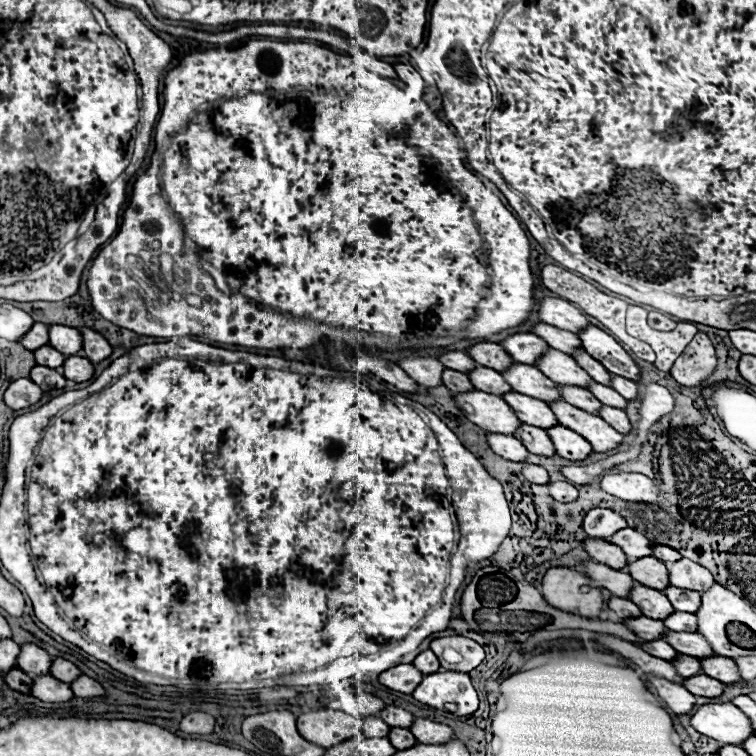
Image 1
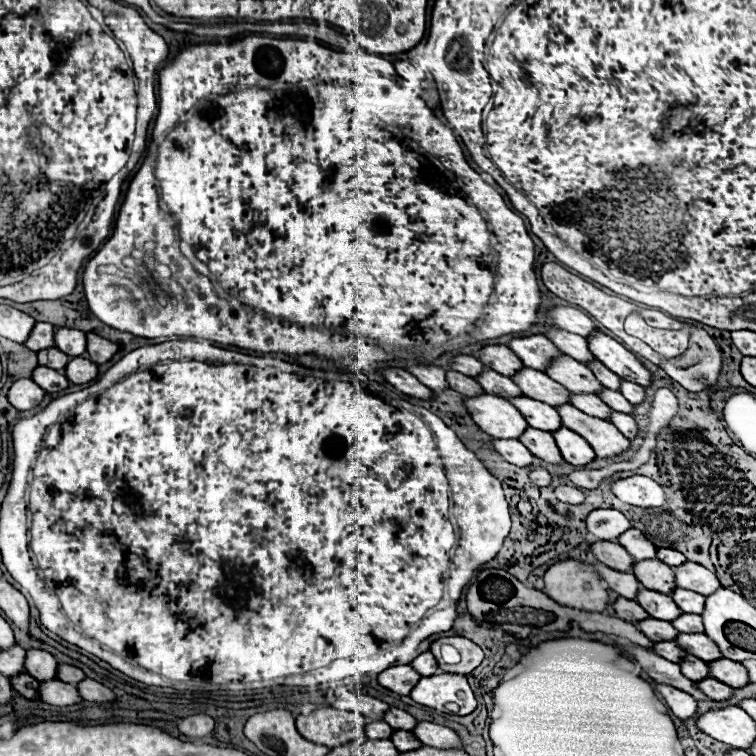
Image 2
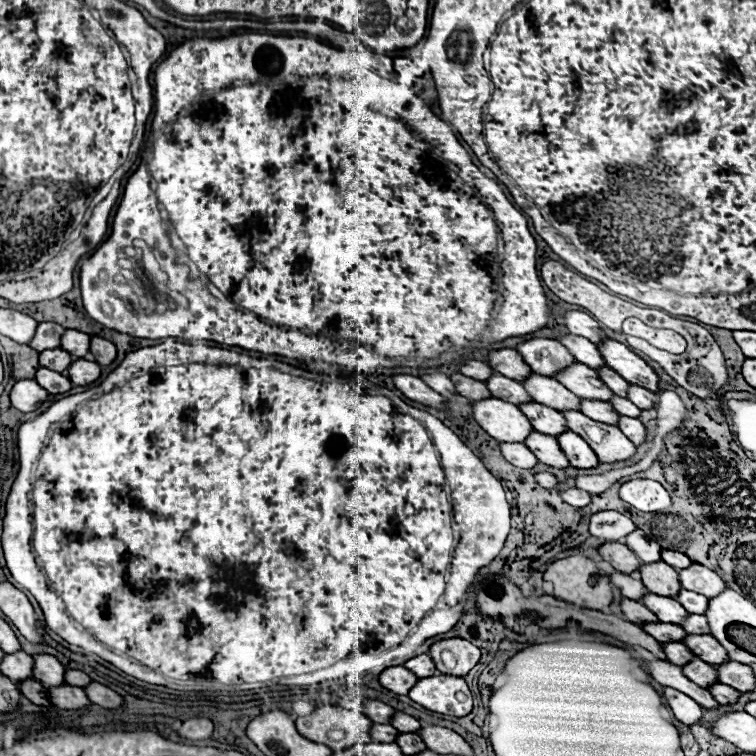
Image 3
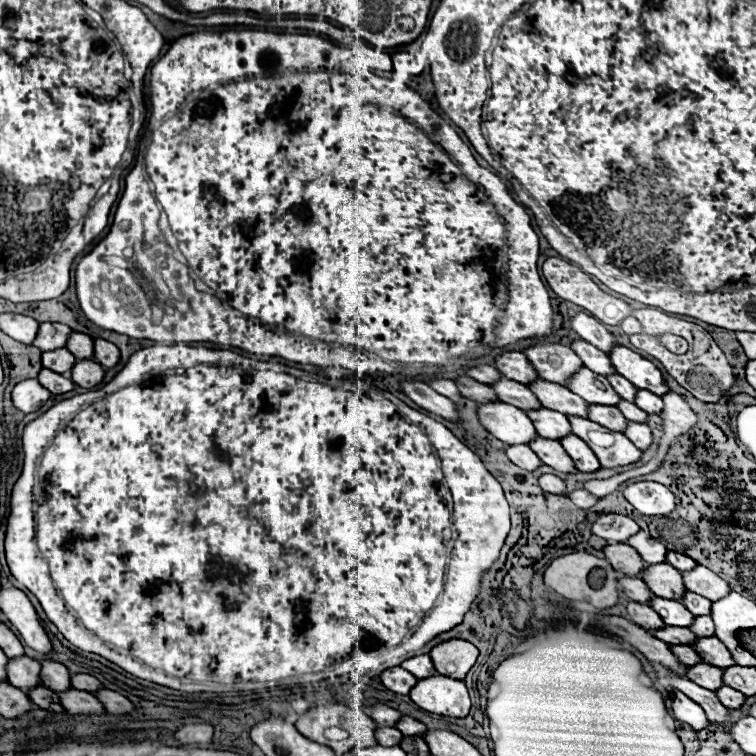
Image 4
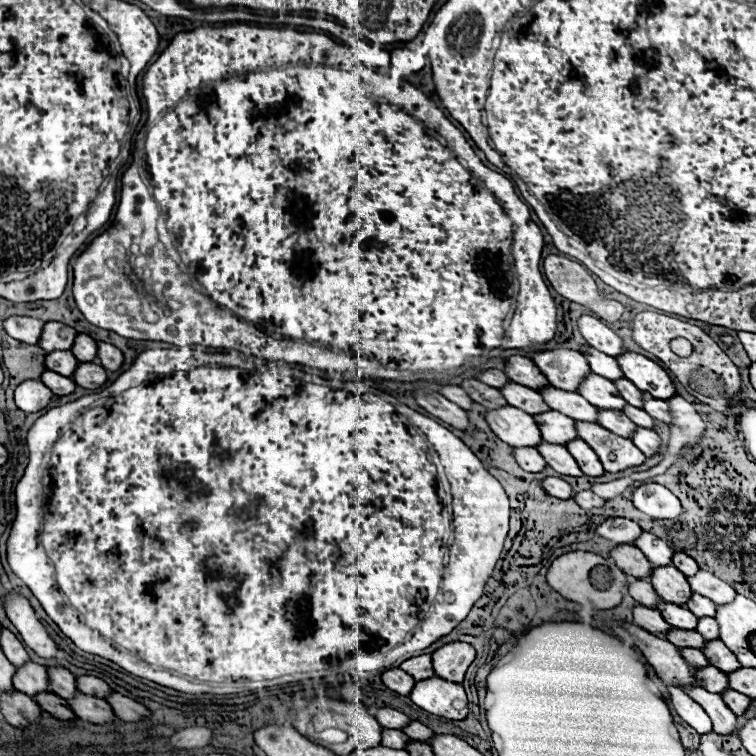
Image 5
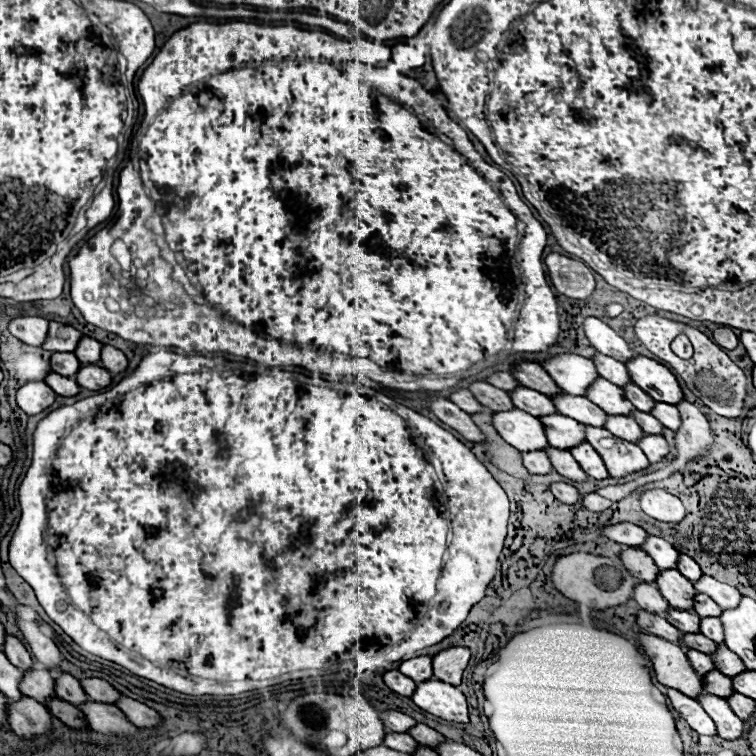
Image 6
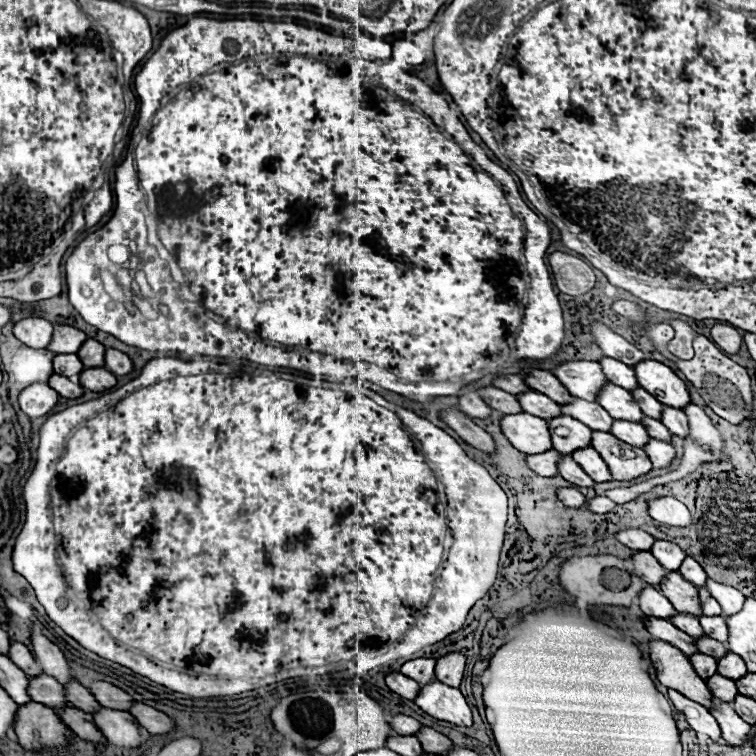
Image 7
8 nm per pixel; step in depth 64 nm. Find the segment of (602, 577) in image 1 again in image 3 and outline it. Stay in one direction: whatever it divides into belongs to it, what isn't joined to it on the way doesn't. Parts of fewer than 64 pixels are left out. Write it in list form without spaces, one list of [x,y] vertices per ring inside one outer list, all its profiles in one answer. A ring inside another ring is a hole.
[[[614,572],[610,574],[610,582],[612,586],[620,588],[624,598],[632,598],[632,600],[640,600],[644,598],[644,594],[648,592],[642,584],[642,580],[638,580],[636,574],[622,574],[622,572]]]

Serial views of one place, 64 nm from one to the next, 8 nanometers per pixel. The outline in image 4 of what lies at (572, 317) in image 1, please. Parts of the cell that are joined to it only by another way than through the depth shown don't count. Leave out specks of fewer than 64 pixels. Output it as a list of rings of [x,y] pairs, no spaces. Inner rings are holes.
[[[576,314],[572,318],[572,330],[586,342],[590,342],[592,346],[596,346],[602,352],[612,352],[612,348],[616,346],[614,336],[608,332],[608,328],[594,316],[590,314]]]

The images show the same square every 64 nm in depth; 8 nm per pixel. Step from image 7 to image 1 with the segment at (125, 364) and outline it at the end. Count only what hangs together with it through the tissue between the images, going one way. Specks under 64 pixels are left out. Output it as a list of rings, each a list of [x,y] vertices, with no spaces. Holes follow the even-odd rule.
[[[80,330],[84,336],[84,346],[82,346],[82,354],[98,364],[102,360],[106,360],[112,354],[112,346],[108,344],[108,340],[102,334],[96,334],[94,330]]]

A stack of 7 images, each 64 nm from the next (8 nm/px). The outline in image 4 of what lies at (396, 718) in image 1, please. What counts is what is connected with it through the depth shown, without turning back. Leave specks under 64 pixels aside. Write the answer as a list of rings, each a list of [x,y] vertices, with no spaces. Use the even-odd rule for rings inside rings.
[[[404,716],[404,718],[396,724],[396,728],[398,728],[404,736],[426,736],[426,732],[428,732],[428,728],[426,728],[422,722],[418,722],[418,720],[410,718],[410,716]]]

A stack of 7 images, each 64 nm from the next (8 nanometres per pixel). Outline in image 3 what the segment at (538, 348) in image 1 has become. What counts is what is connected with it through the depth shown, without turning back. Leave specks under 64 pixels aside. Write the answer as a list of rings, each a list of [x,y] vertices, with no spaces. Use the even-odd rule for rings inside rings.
[[[532,338],[528,342],[522,342],[518,346],[518,352],[536,374],[544,374],[548,378],[554,378],[560,370],[576,362],[576,358],[564,346],[560,346],[558,340],[548,338]]]

